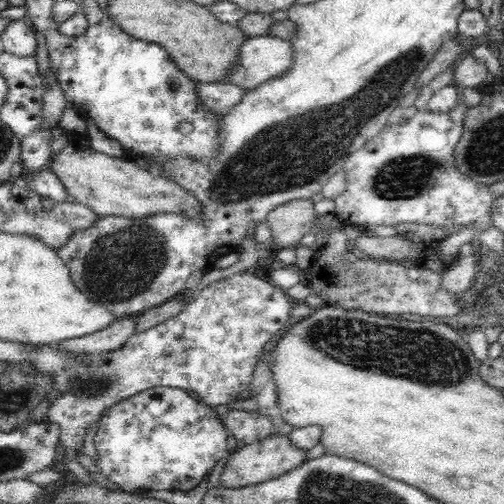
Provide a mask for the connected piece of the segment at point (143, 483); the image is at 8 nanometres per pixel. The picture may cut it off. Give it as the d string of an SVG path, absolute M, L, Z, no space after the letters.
M154 387L148 388L146 391L140 392L140 394L132 396L128 399L124 399L124 402L118 402L114 404L109 411L102 416L98 424L98 432L93 438L94 442L94 452L96 452L96 458L94 458L94 464L98 468L98 472L112 484L116 484L119 490L126 491L128 493L142 493L143 495L148 492L148 490L180 490L184 493L190 492L193 488L196 488L208 473L224 458L228 458L230 452L228 451L228 444L226 443L226 437L229 435L226 430L224 430L216 418L216 414L209 405L205 403L197 403L190 396L188 396L185 390L178 388L163 388Z

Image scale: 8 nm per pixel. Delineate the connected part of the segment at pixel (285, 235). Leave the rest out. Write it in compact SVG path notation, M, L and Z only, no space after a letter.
M292 200L270 211L265 222L271 232L268 247L294 248L304 236L313 232L317 219L311 200Z

